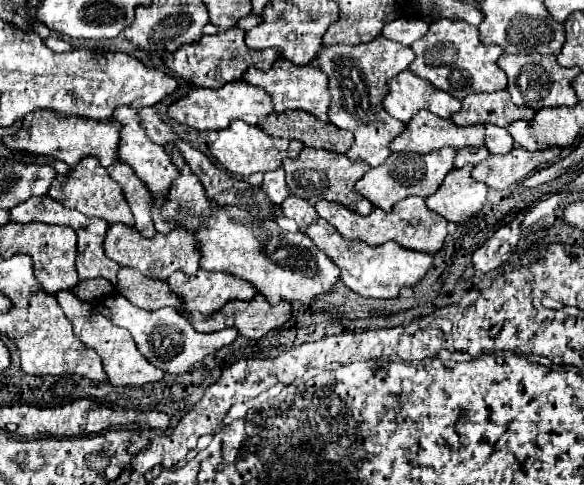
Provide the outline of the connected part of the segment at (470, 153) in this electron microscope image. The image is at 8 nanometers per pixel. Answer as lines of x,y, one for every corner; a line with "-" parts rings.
479,145
479,147
465,147
463,151
457,151
455,167
459,169
459,167
463,167
467,163
479,163
479,161
483,161
487,157
489,157
489,151
483,145

